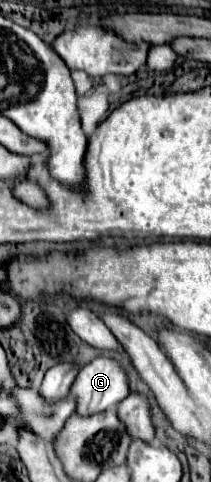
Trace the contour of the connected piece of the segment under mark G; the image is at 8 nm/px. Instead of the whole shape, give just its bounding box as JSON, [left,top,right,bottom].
[70,357,130,415]

